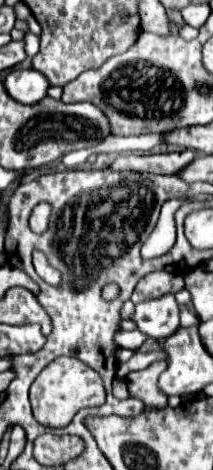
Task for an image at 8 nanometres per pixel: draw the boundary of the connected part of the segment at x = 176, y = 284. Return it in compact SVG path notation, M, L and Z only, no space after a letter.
M160 270L160 272L152 272L152 274L144 276L136 284L136 290L130 300L134 304L144 302L144 300L156 300L166 294L176 294L182 288L184 288L184 278L180 274L170 274L166 270Z

